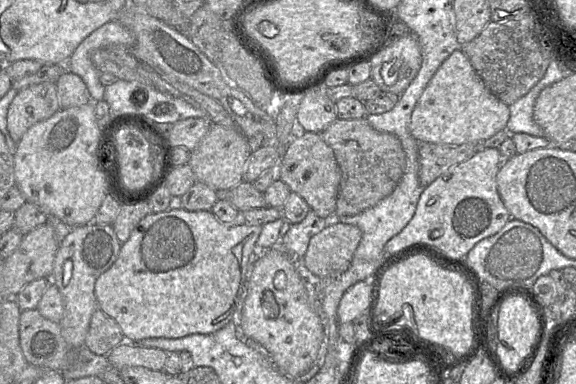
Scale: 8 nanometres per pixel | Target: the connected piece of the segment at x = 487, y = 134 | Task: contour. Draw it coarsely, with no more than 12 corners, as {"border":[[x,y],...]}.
{"border":[[465,53],[442,63],[412,112],[418,143],[482,144],[509,105]]}

